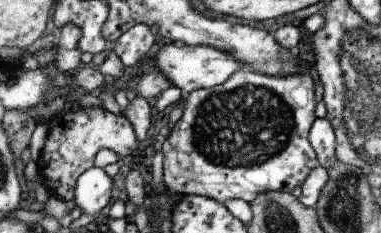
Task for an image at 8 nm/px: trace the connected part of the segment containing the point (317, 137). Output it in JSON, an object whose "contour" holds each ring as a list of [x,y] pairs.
{"contour":[[[316,118],[308,134],[309,142],[323,168],[333,166],[336,158],[336,134],[329,119]]]}

